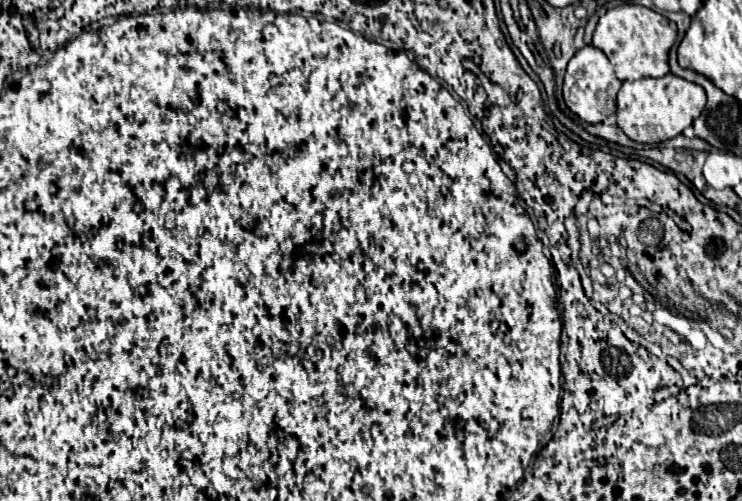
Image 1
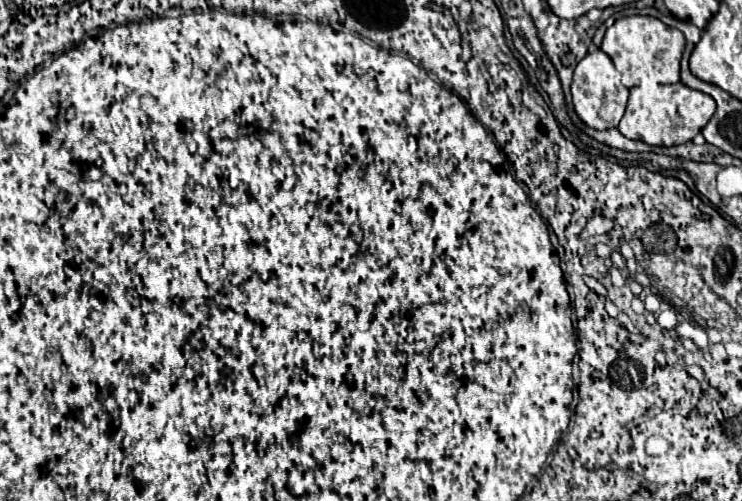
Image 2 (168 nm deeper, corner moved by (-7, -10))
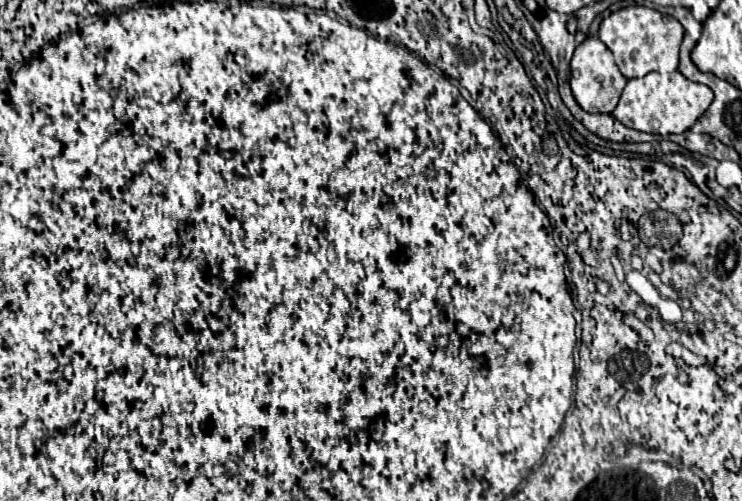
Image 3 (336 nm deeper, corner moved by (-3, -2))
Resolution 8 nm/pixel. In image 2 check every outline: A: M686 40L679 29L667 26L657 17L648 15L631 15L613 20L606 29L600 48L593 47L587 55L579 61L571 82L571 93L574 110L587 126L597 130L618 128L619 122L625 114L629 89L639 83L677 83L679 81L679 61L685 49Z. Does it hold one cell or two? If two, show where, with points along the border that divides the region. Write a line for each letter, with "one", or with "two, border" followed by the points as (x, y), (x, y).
A: two, border (599, 48), (608, 56), (620, 72), (621, 81), (626, 87)

